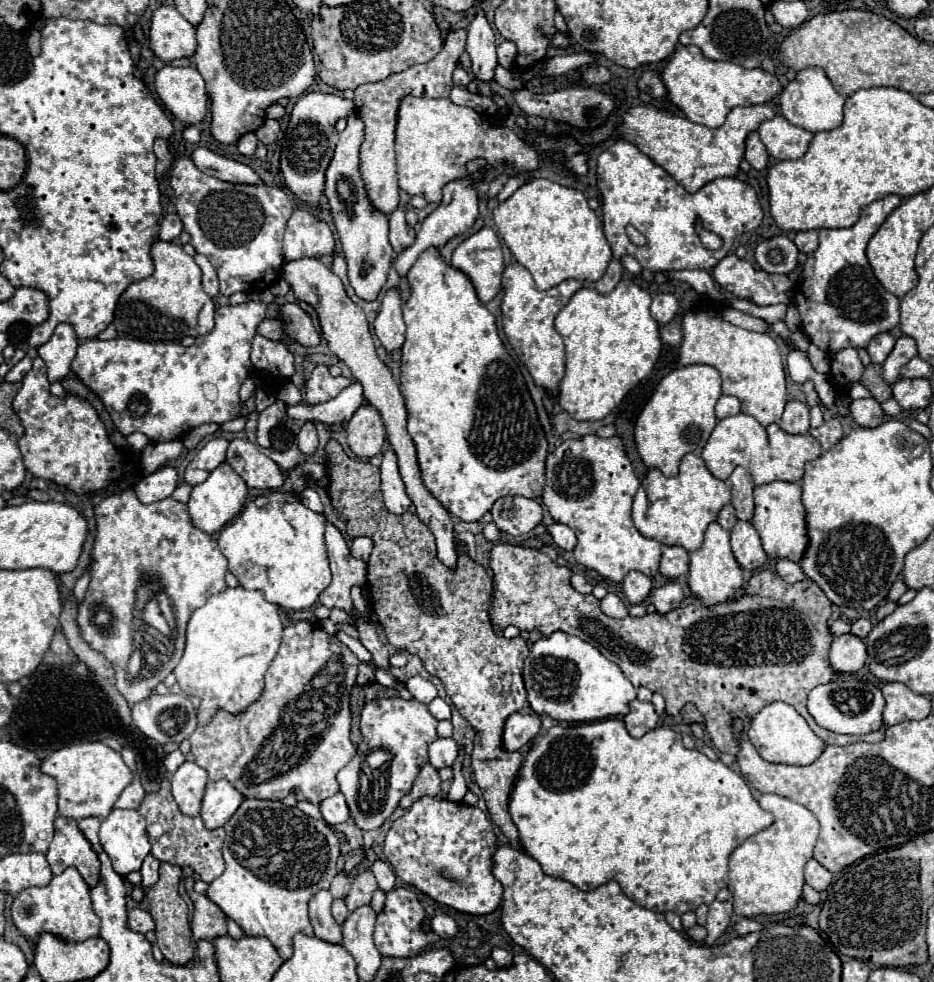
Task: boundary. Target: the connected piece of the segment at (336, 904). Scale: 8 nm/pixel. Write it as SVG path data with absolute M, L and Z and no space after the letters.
M335 898L335 900L333 900L331 910L337 924L343 924L343 922L345 922L345 918L349 916L349 910L347 910L347 906L345 906L343 898Z

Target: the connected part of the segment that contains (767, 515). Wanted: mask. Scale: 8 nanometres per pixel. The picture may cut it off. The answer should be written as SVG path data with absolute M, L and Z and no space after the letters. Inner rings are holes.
M769 482L755 488L755 516L753 526L761 536L763 548L769 558L787 558L799 562L803 546L807 546L805 508L801 504L801 484L797 482Z

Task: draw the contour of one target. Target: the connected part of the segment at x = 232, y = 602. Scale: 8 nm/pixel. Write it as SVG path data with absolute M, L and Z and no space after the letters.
M227 588L193 612L187 624L185 652L173 672L187 696L201 698L199 724L207 724L219 708L237 714L259 698L263 676L279 650L281 634L283 624L277 606L267 602L261 590Z

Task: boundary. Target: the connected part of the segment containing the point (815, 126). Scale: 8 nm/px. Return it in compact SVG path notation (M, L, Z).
M805 68L797 72L797 78L787 84L781 92L779 98L781 104L781 114L795 126L801 126L809 132L823 132L823 130L833 130L841 126L843 122L843 104L845 98L833 88L831 80L825 76L821 68Z

